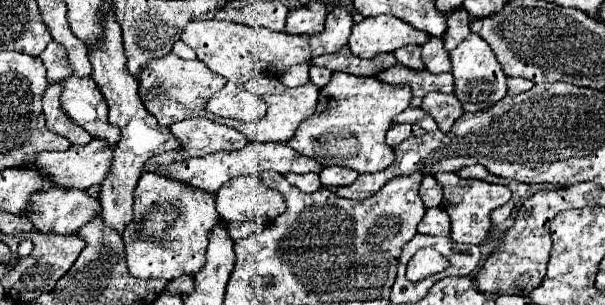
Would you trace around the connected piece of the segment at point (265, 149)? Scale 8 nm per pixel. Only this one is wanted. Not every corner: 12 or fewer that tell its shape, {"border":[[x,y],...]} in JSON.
{"border":[[288,144],[174,162],[166,176],[216,192],[234,176],[320,172]]}

